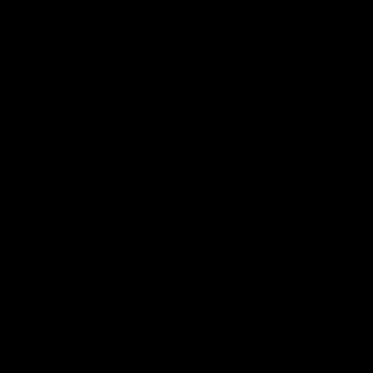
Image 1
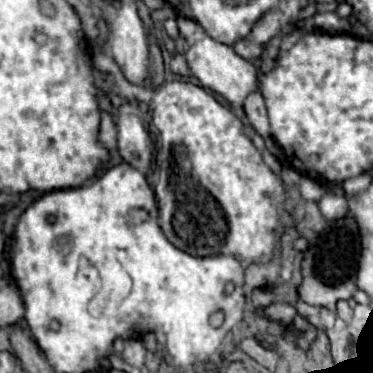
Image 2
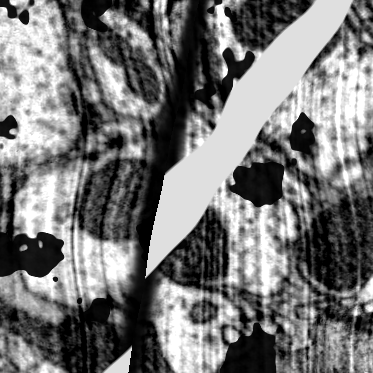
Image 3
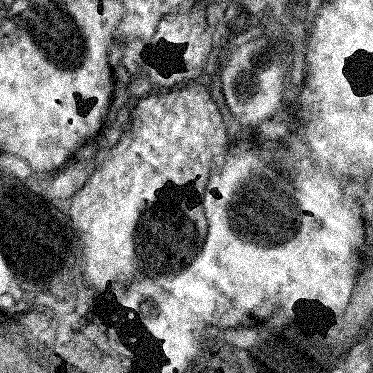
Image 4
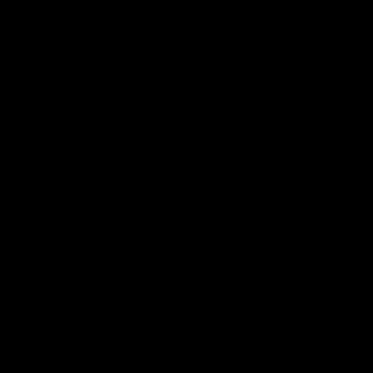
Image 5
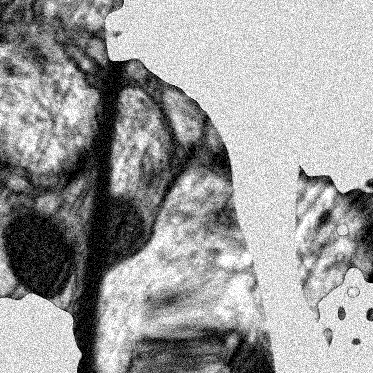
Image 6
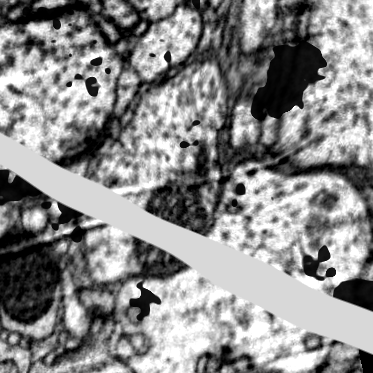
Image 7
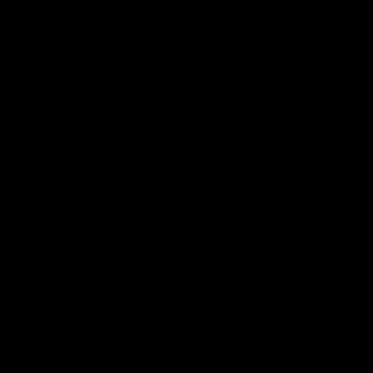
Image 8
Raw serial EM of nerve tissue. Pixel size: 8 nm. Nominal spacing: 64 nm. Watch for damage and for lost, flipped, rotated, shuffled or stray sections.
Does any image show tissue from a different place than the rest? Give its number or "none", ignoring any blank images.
none

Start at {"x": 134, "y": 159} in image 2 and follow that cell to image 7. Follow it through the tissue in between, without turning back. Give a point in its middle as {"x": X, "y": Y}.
{"x": 245, "y": 119}

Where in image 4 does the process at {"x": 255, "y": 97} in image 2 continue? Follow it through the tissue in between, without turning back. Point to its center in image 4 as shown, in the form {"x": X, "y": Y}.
{"x": 140, "y": 86}

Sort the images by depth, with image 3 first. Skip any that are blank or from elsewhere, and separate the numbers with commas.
3, 4, 6, 7, 2

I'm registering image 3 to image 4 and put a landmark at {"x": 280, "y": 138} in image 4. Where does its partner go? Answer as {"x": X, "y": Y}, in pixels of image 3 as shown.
{"x": 120, "y": 139}

